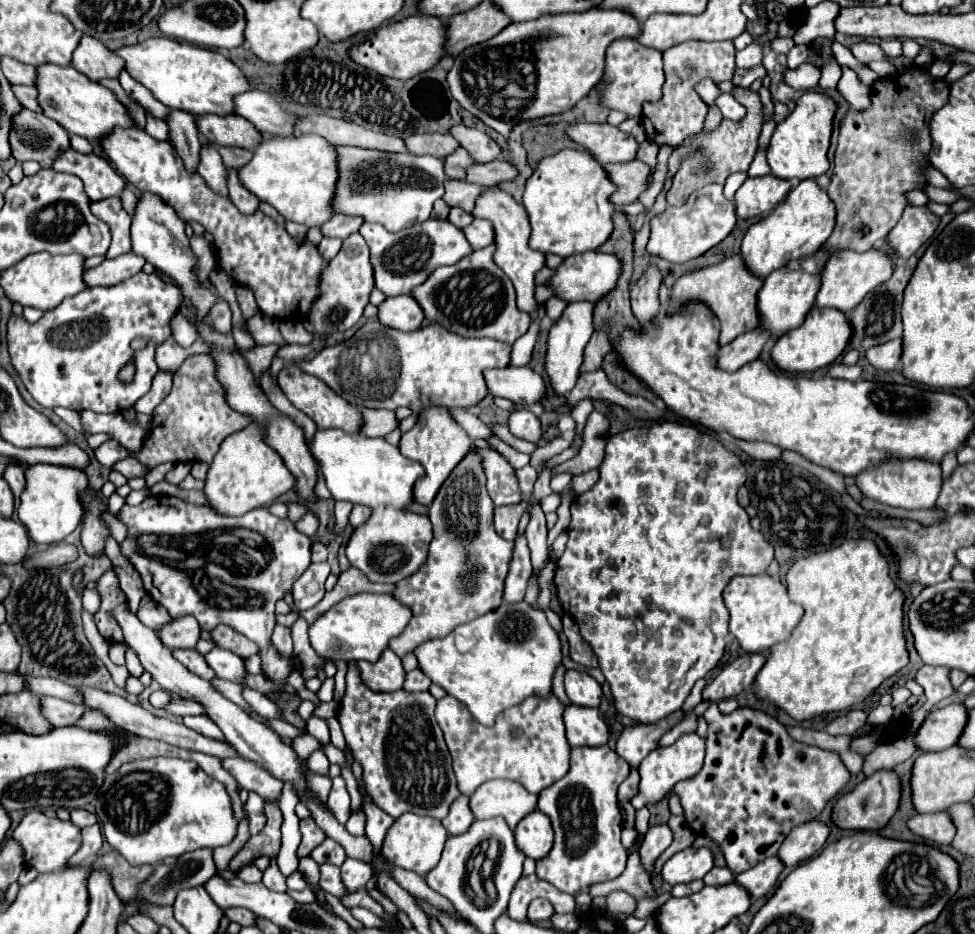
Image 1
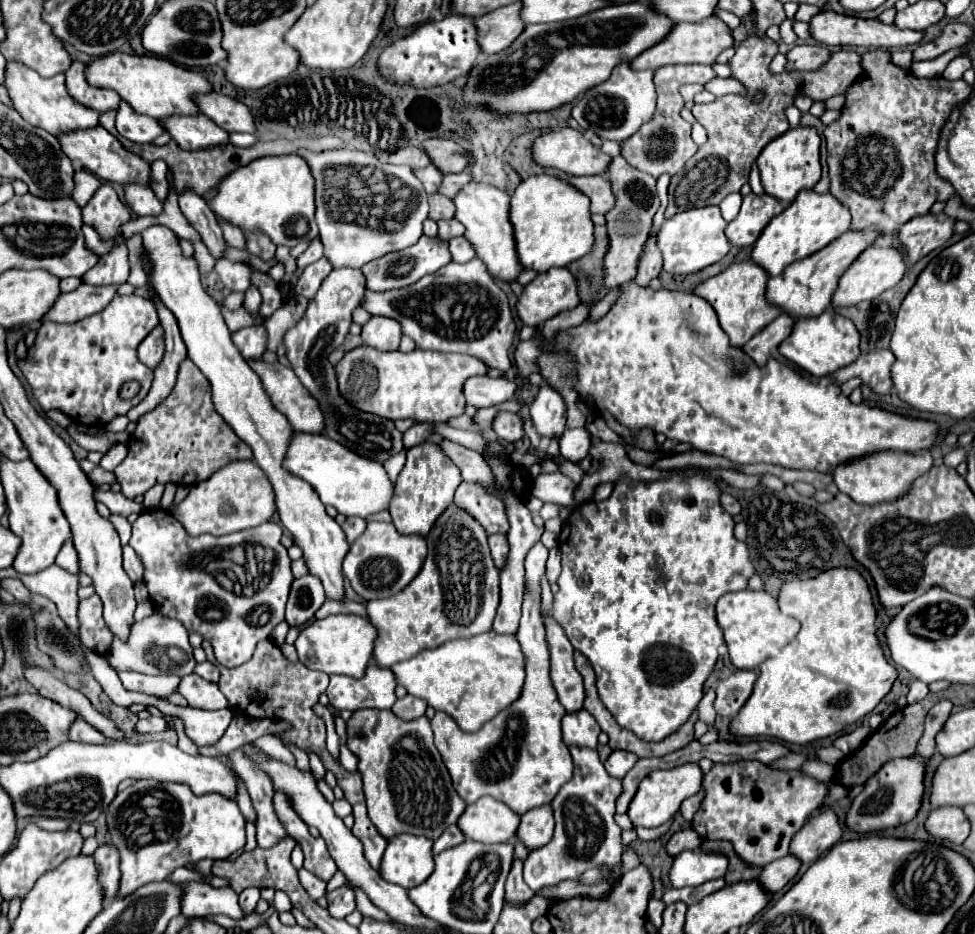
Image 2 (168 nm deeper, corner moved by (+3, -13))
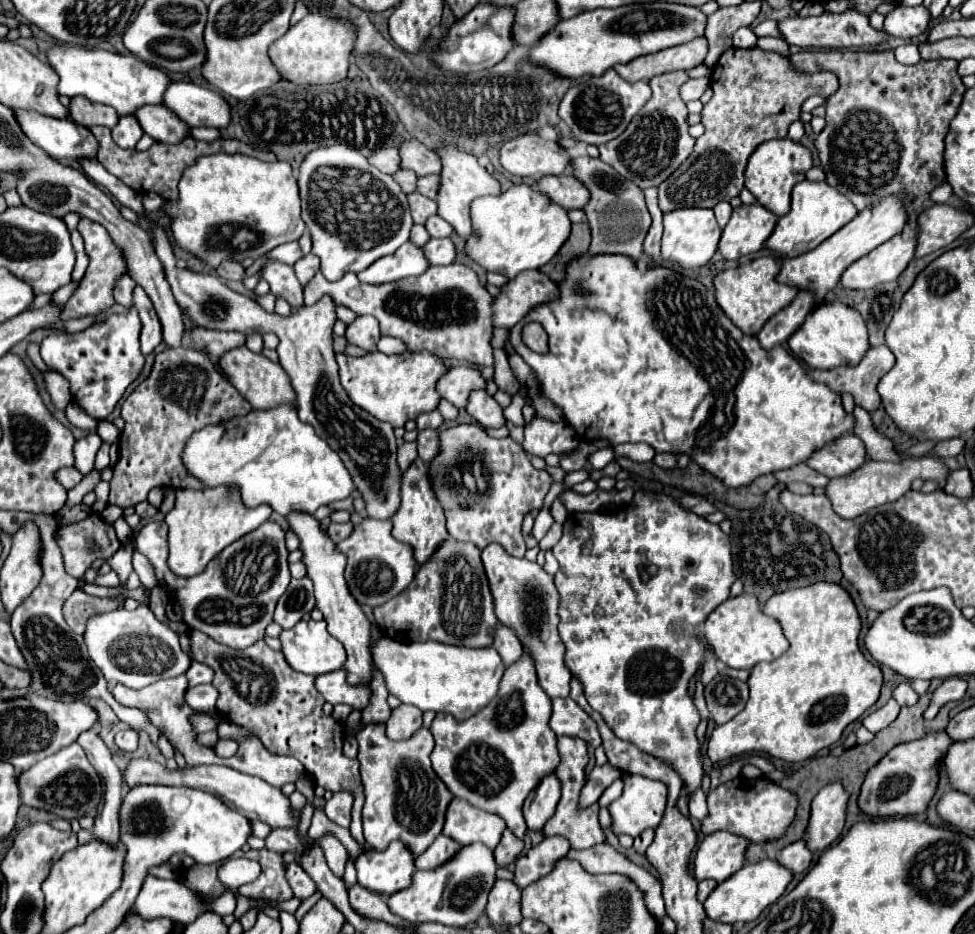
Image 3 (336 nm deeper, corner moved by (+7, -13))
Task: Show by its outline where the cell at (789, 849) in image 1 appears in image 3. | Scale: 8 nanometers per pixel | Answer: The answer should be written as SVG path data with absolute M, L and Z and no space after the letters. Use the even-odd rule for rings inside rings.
M840 783L826 785L812 801L812 815L806 827L806 847L820 853L830 847L842 833L846 821L848 793Z

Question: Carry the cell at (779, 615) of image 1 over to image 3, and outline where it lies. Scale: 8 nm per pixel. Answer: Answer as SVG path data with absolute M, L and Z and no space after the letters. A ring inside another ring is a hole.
M748 593L730 597L716 607L704 623L704 635L714 647L716 657L734 669L752 669L760 661L774 661L788 649L788 639L784 637L780 623L762 613L758 599Z

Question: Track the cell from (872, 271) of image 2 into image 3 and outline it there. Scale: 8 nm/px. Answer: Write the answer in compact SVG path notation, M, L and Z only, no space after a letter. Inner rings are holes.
M900 235L882 243L856 263L852 263L842 275L844 289L872 289L880 283L896 281L914 257L916 237L902 239Z

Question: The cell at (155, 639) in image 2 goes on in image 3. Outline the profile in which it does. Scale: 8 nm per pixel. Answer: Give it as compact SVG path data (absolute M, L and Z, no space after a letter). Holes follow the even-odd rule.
M140 605L136 611L116 609L104 615L96 615L88 621L84 641L96 667L102 671L108 683L122 683L132 689L150 685L152 681L184 675L192 659L180 649L178 635L162 623L148 605Z

